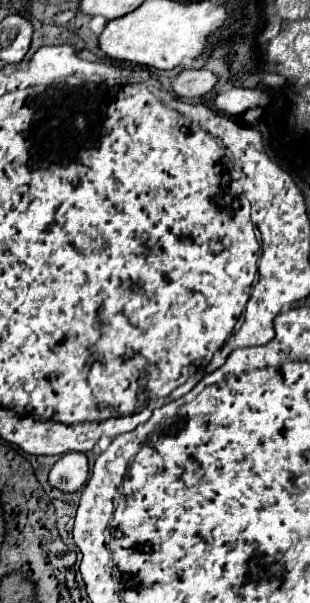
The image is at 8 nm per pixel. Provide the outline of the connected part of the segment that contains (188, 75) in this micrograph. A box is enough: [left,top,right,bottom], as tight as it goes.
[172,69,216,97]

